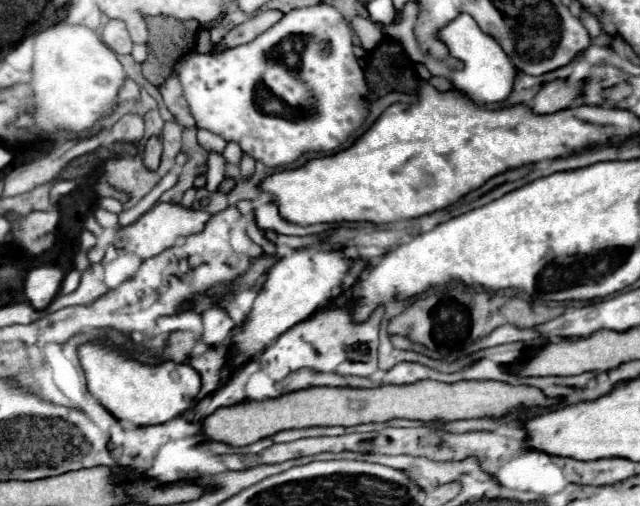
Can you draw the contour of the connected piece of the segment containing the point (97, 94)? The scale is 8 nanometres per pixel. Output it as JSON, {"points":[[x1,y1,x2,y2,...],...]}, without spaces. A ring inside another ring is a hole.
{"points":[[58,22,36,34,34,46,34,108,36,114,22,114,16,126,38,124,44,130,88,130,100,116,108,114,126,74,116,54,102,44,100,36,86,26]]}

